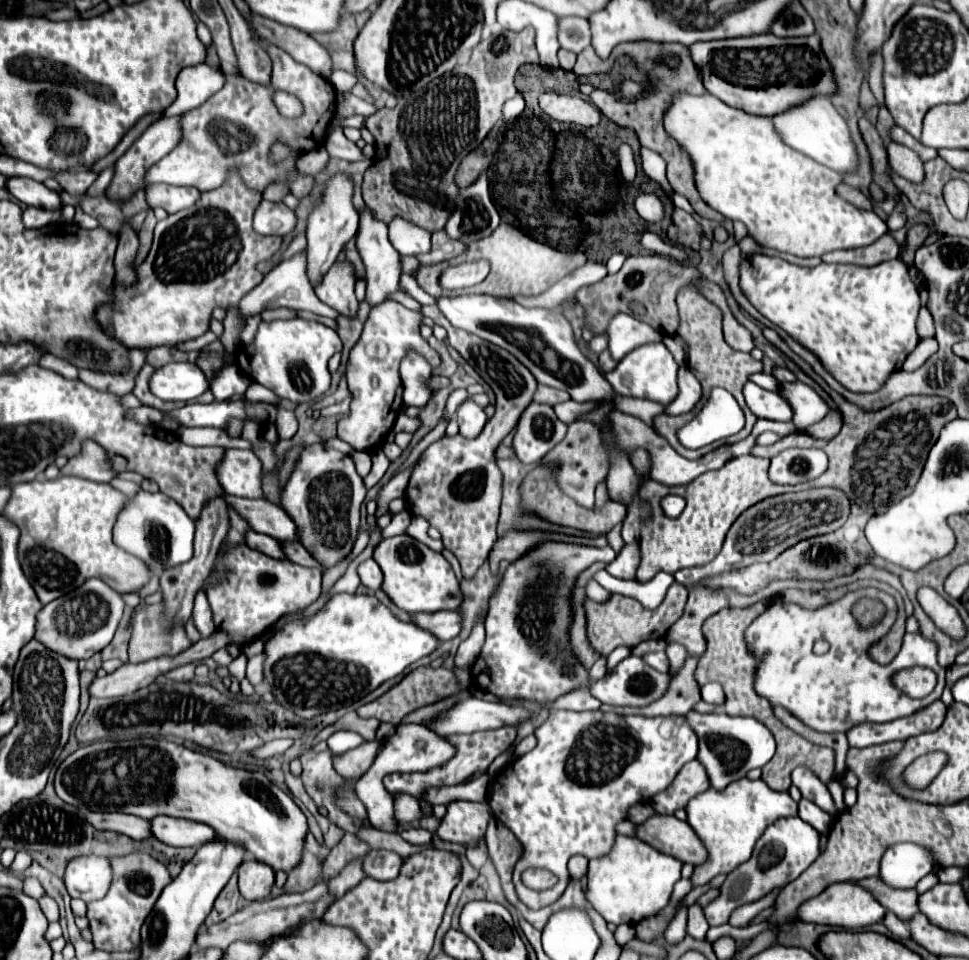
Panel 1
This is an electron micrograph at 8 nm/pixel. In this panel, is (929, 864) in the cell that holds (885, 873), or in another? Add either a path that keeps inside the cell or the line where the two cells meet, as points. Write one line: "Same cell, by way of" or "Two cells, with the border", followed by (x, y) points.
Same cell, by way of (924, 860)

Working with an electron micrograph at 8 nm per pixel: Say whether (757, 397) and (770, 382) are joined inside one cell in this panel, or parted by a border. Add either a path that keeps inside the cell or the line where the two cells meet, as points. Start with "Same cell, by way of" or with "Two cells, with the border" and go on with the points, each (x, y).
Two cells, with the border (749, 381), (754, 382), (754, 384), (758, 384), (758, 386), (761, 386), (762, 388), (779, 393)

